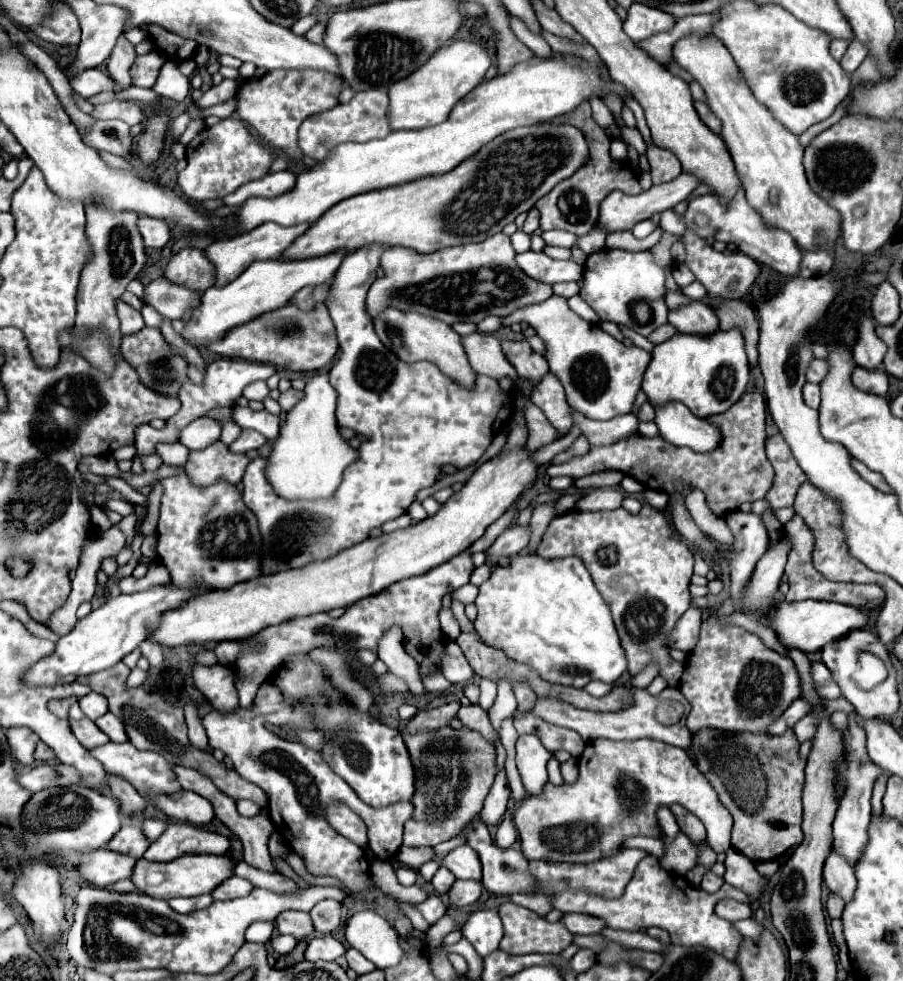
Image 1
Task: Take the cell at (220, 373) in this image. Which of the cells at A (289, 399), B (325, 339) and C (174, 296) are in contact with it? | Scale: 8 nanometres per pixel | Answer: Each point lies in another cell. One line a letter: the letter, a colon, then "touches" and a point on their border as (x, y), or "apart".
A: apart
B: touches (252, 361)
C: apart

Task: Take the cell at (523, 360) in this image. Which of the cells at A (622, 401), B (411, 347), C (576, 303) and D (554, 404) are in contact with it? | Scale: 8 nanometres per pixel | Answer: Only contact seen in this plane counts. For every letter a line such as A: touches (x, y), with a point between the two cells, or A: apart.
A: touches (546, 363)
B: apart
C: apart
D: touches (541, 379)

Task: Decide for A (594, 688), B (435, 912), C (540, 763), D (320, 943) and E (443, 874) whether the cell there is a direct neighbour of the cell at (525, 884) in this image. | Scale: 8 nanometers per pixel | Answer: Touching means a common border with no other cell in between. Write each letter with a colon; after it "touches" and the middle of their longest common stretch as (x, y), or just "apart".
A: apart
B: apart
C: apart
D: apart
E: apart

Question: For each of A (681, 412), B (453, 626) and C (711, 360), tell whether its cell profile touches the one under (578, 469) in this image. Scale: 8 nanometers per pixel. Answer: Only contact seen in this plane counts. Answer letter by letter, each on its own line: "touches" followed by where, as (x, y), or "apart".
A: touches (693, 449)
B: apart
C: touches (729, 407)

